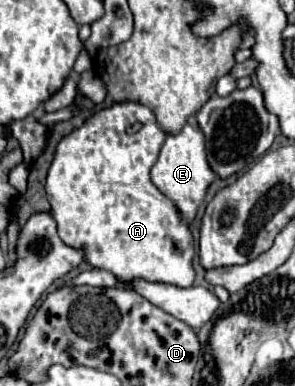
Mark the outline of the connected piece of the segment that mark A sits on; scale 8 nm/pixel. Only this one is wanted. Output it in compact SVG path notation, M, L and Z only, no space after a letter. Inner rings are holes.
M125 101L109 109L101 109L87 119L83 127L75 129L57 145L55 159L47 173L45 191L61 241L73 249L85 251L85 261L91 267L107 269L123 281L139 277L145 281L191 287L195 281L191 229L177 205L167 199L149 177L165 135L167 133L159 127L153 111L141 103ZM135 123L141 123L141 129L137 133L127 133L127 127Z

